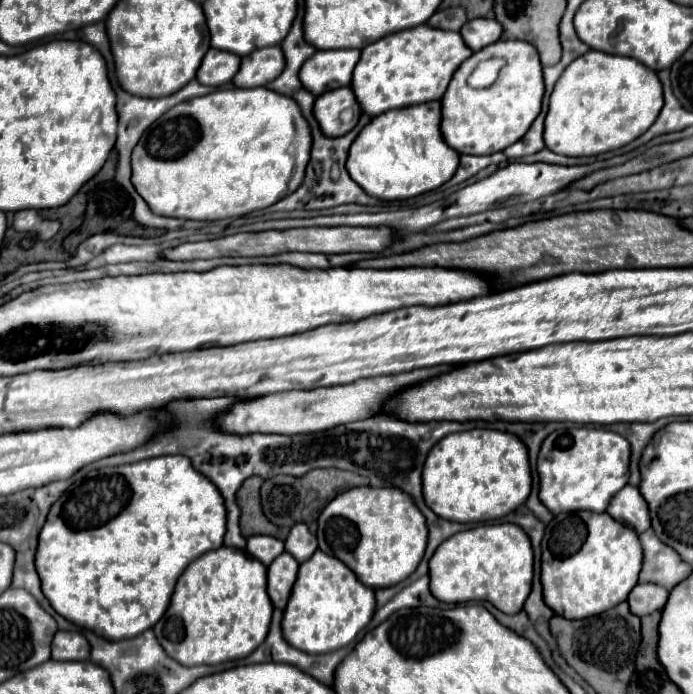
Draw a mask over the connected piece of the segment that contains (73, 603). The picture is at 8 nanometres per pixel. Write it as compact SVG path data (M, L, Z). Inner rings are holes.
M154 457L78 475L40 531L36 569L46 599L64 619L104 639L130 639L160 621L178 577L192 561L218 549L224 533L226 505L218 487L198 473L188 457Z

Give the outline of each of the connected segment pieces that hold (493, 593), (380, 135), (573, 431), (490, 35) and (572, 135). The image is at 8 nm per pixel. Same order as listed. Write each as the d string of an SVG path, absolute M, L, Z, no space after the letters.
M496 523L460 531L446 539L430 559L430 587L446 603L490 601L502 613L518 613L530 595L534 577L534 551L520 525Z
M440 101L392 109L374 117L356 137L348 155L352 179L378 199L410 199L444 185L458 167L460 155L446 145L440 131Z
M560 427L552 431L538 455L540 501L556 515L560 511L606 511L610 499L628 485L630 443L606 429Z
M472 19L460 29L460 33L472 51L480 51L490 43L500 41L504 29L496 19Z
M588 51L588 55L568 65L552 91L544 143L550 151L566 157L592 157L614 151L648 131L660 115L660 107L664 107L664 93L656 71L632 57Z

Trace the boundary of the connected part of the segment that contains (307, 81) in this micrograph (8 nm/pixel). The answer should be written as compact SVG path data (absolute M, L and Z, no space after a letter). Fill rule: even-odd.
M330 49L316 51L300 69L302 85L314 93L322 95L324 91L350 85L352 71L360 61L360 49Z

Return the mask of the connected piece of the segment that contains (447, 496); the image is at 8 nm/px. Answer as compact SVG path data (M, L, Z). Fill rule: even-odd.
M470 429L444 437L424 463L422 475L426 505L448 521L492 521L516 511L532 491L528 449L514 433L494 429Z

